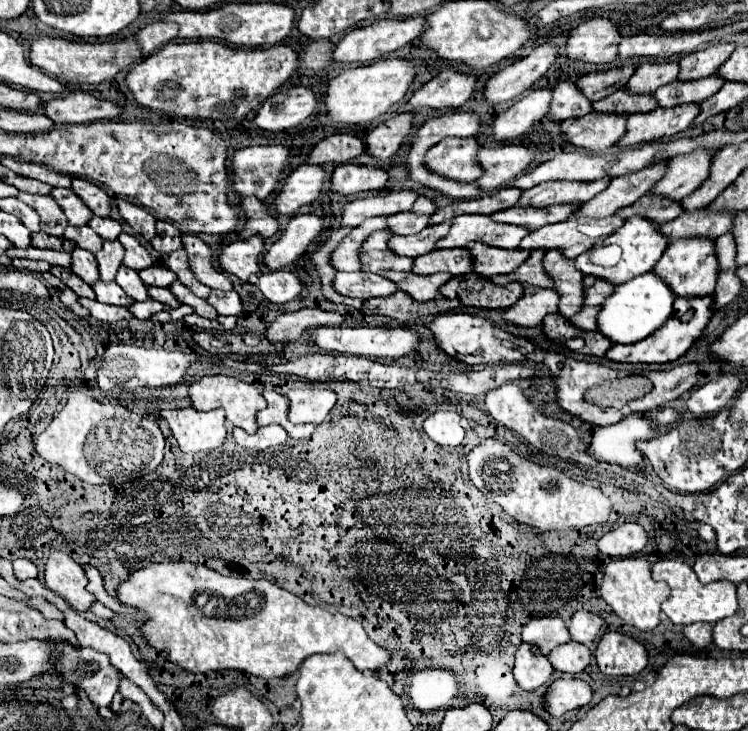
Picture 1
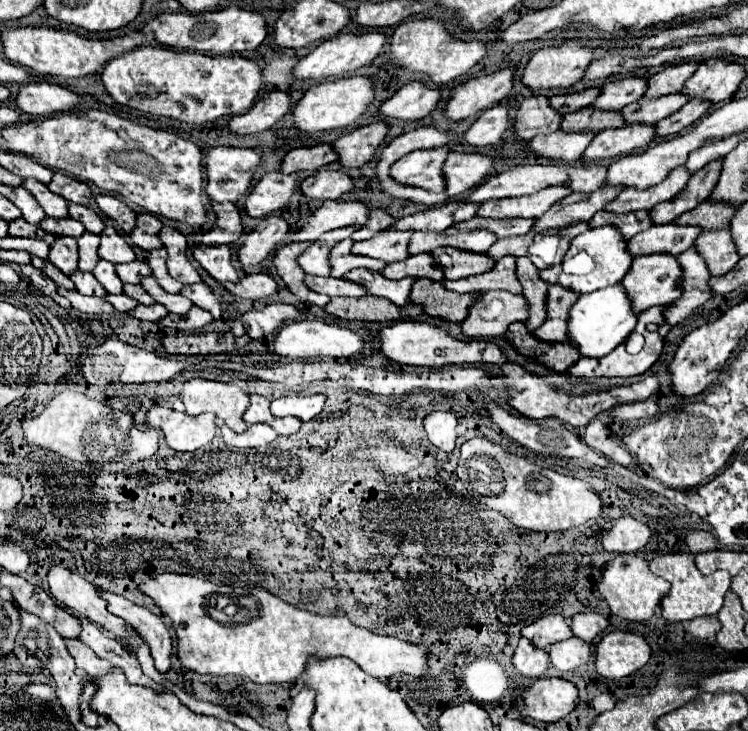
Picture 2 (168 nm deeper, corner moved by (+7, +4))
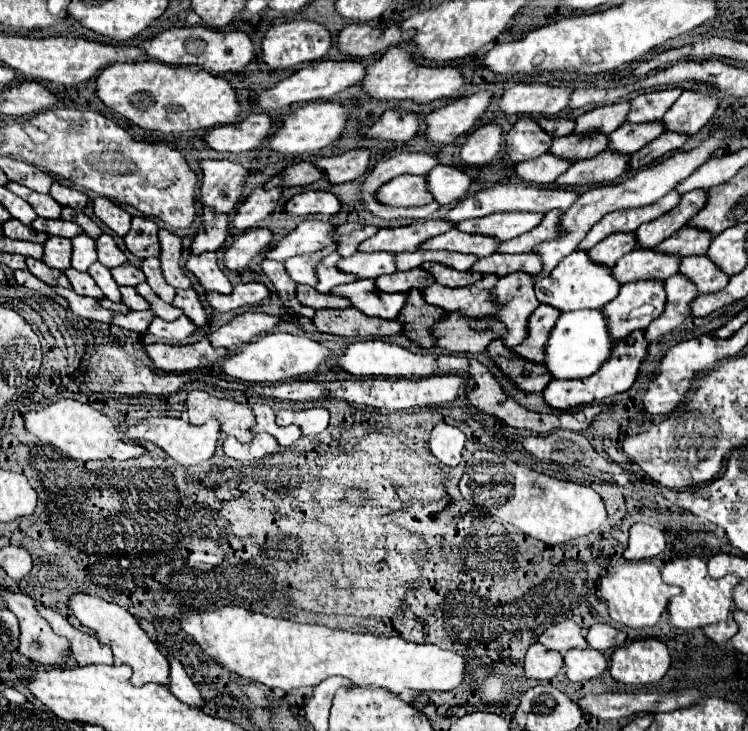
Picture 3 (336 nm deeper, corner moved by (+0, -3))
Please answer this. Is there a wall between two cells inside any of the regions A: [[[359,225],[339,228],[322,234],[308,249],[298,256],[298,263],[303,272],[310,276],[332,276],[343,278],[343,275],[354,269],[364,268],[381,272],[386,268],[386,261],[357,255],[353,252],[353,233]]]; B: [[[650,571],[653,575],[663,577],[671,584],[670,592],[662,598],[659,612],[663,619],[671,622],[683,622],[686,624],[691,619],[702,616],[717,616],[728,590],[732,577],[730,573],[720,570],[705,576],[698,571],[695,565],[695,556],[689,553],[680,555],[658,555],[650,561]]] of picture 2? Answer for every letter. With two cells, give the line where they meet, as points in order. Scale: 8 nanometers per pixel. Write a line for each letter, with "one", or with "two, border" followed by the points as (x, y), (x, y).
A: two, border (349, 238), (346, 237), (340, 240), (330, 250), (329, 264), (331, 275)
B: one

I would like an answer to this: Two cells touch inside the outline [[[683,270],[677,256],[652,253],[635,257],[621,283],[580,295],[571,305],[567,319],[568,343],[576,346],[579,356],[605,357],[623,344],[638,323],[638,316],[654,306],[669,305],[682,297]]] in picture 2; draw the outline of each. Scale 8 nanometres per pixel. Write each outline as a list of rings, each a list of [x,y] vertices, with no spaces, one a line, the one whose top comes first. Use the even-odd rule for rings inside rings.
[[[652,253],[635,257],[630,271],[622,279],[621,284],[633,301],[633,310],[641,314],[651,307],[669,305],[678,301],[682,297],[682,281],[683,270],[677,256],[671,253]]]
[[[621,283],[580,295],[571,305],[567,319],[568,343],[576,346],[579,356],[605,357],[634,331],[639,314],[633,308],[633,301]]]

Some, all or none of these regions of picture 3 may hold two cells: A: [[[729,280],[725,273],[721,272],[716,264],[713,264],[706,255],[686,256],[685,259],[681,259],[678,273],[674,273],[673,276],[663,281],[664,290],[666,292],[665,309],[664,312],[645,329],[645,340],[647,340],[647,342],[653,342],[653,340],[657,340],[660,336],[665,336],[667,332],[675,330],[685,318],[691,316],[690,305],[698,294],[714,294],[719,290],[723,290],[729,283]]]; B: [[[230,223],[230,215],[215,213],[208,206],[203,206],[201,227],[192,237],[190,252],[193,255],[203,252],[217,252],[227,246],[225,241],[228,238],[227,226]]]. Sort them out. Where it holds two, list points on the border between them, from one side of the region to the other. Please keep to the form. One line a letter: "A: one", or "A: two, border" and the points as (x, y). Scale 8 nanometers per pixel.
A: two, border (678, 273), (684, 275), (694, 285), (698, 293)
B: one

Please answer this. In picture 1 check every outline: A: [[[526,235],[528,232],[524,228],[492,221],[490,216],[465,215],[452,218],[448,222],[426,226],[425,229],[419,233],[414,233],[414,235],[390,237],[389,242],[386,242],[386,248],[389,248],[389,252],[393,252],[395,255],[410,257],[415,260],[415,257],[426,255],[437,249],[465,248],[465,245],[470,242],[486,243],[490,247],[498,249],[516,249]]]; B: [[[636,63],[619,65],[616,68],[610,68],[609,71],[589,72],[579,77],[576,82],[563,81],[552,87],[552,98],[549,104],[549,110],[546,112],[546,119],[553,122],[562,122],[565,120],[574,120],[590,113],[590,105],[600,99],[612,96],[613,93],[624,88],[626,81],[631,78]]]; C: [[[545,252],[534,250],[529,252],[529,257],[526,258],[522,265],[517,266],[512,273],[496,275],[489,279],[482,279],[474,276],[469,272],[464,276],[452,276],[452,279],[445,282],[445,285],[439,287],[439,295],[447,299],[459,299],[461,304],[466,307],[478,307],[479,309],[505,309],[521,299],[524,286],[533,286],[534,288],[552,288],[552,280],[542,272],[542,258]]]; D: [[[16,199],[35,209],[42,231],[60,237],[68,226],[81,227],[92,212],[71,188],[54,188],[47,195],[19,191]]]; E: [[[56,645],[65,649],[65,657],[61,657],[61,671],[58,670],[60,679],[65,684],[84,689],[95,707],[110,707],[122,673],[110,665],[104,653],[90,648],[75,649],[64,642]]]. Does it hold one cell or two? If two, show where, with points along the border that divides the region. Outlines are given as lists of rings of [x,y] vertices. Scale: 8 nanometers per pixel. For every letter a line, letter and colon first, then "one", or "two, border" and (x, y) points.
A: two, border (448, 221), (448, 230), (433, 244), (434, 249)
B: two, border (574, 82), (573, 85), (591, 102)
C: two, border (489, 280), (500, 285), (512, 282), (524, 285)
D: two, border (47, 194), (61, 209), (68, 225)
E: one

